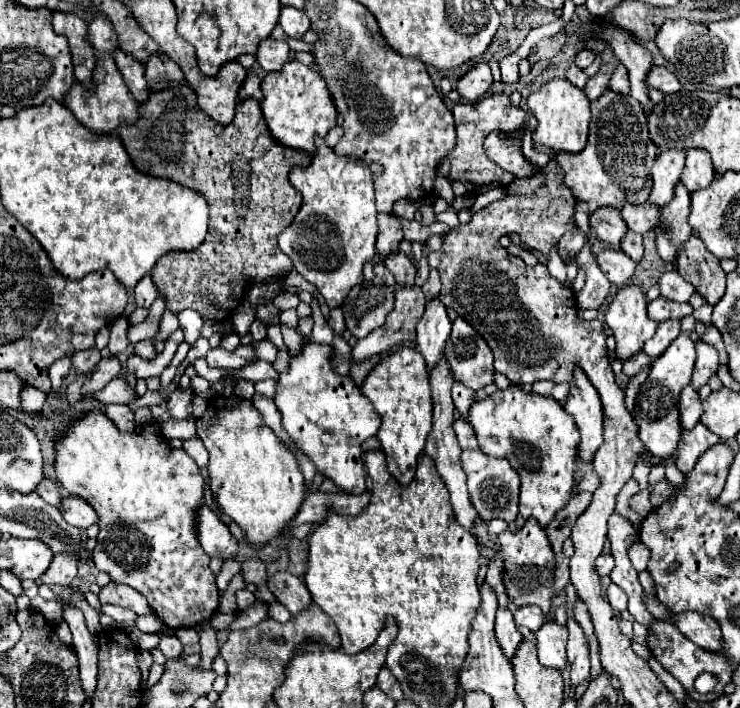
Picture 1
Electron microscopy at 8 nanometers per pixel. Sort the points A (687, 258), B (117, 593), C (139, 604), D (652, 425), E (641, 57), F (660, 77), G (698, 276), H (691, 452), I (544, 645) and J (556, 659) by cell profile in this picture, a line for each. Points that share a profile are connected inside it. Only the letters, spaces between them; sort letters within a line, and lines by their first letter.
A G
B C
D
E
F
H
I J

